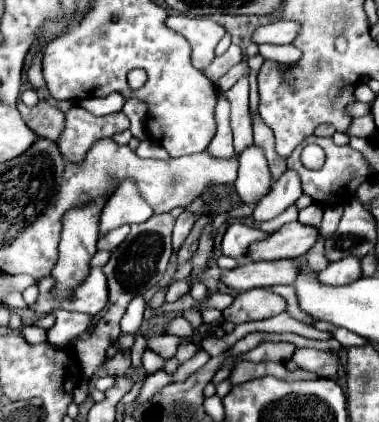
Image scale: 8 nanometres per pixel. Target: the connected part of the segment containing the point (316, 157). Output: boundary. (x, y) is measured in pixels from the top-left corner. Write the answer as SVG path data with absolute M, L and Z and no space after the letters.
M316 144L306 146L301 153L302 164L306 168L313 170L314 168L322 167L322 164L324 163L322 154L325 154L325 152L320 146Z

